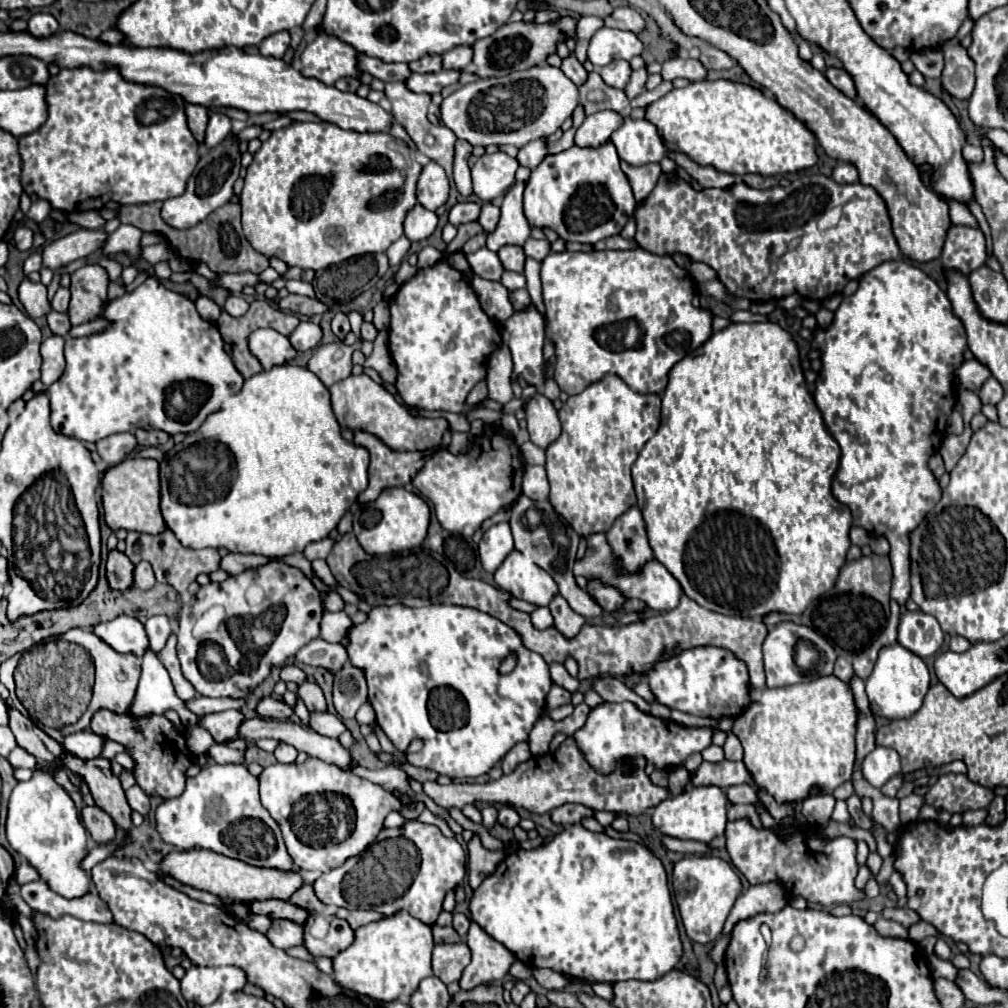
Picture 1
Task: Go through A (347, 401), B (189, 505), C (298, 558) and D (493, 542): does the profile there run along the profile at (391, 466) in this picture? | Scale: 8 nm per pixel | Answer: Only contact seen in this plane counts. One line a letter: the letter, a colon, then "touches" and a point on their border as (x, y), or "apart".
A: touches (388, 445)
B: touches (367, 467)
C: apart
D: apart

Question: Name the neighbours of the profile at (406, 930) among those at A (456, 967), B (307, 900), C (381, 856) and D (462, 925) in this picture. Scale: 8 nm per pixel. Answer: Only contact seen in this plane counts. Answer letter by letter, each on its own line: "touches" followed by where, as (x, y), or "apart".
A: touches (431, 960)
B: apart
C: touches (410, 915)
D: apart

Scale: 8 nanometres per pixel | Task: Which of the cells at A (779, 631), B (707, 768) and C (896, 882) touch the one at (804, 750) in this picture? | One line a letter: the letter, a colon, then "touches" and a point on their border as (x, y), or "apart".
A: touches (786, 685)
B: touches (748, 772)
C: apart

